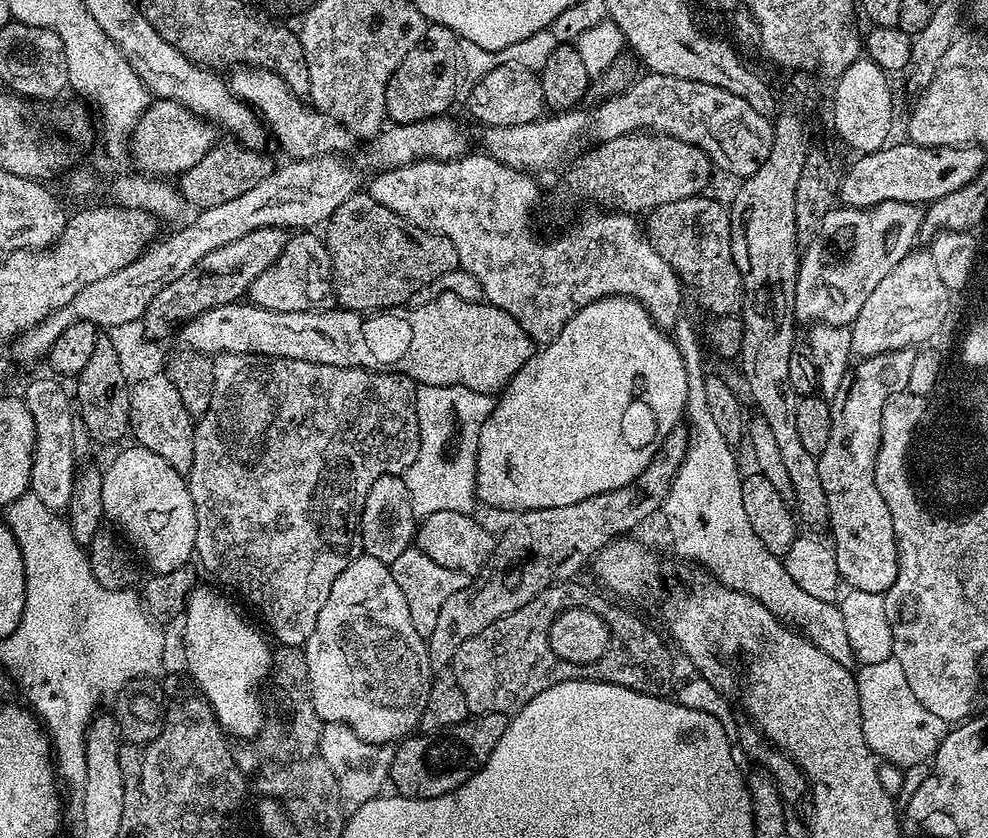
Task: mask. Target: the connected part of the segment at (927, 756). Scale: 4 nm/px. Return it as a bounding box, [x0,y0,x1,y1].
[855,657,950,769]

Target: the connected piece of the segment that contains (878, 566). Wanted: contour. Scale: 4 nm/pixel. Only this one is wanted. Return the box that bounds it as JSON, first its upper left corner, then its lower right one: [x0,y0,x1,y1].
[818,348,916,594]

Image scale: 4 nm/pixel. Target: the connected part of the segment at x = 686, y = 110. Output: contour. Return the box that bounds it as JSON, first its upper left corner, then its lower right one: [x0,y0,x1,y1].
[590,72,773,178]

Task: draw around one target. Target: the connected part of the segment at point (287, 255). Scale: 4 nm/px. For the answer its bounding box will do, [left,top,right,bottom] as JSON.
[247,230,334,312]

